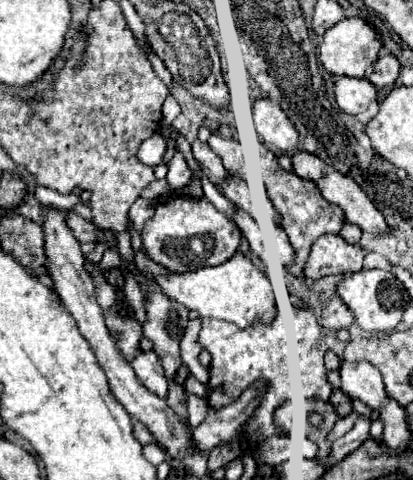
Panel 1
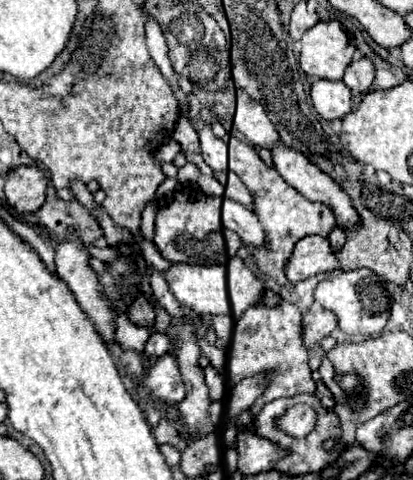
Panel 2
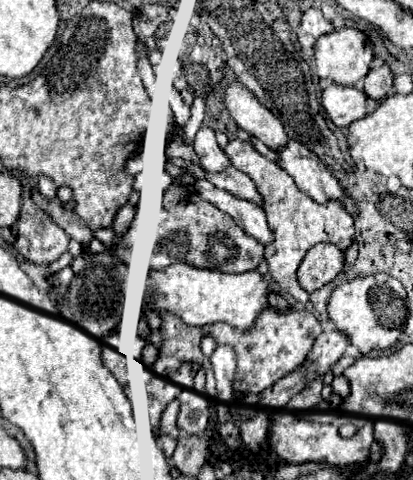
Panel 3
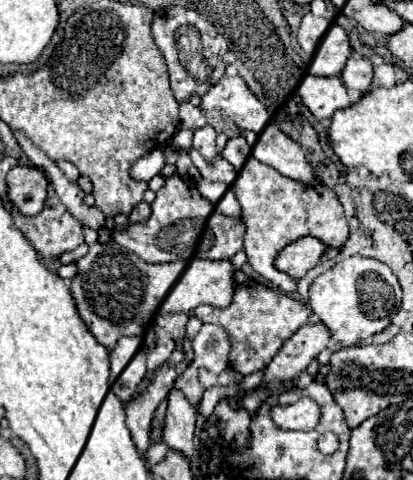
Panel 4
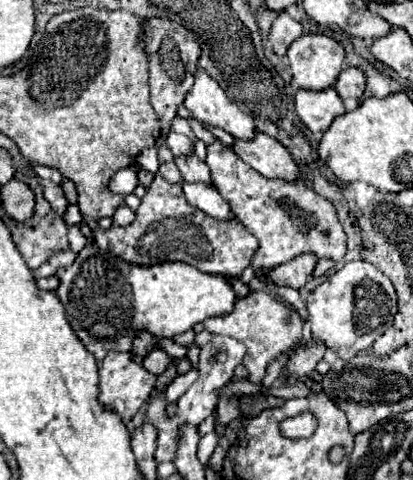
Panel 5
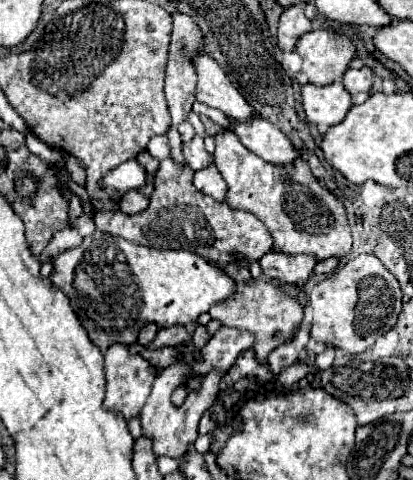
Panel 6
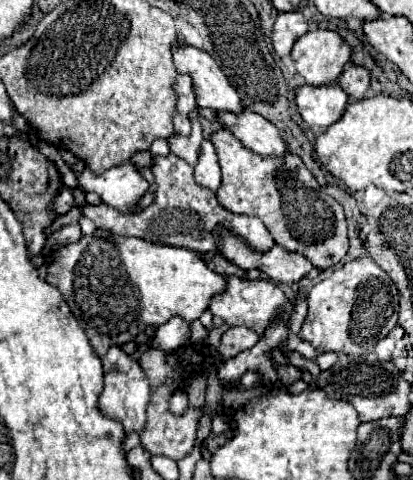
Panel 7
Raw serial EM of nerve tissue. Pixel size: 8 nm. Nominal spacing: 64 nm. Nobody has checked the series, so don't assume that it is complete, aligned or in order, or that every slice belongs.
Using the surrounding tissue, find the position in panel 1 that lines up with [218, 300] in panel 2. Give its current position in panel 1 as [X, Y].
[202, 301]

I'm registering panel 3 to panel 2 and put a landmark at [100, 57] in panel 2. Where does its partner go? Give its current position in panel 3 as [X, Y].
[86, 64]

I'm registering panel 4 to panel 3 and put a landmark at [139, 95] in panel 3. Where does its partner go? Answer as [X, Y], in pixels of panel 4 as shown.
[156, 93]

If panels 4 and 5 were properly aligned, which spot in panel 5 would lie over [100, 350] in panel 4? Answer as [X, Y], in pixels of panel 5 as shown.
[89, 359]

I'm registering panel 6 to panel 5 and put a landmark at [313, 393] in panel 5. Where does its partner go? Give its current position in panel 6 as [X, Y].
[317, 386]

